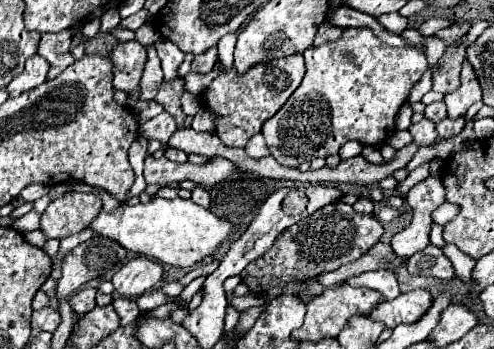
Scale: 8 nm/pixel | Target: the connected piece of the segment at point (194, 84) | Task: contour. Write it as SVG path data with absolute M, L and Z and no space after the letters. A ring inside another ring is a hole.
M214 66L212 71L207 74L198 74L190 71L185 77L185 87L192 94L200 95L208 85L218 76L219 68Z

